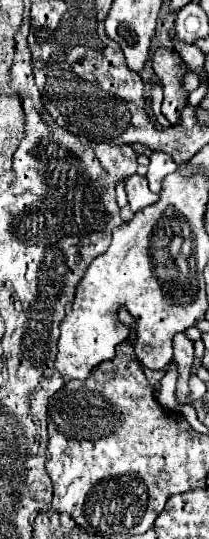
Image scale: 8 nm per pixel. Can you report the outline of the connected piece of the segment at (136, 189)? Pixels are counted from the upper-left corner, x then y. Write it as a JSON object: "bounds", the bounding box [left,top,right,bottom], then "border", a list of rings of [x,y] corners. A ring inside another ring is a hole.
{"bounds":[125,174,159,212],"border":[[[133,174],[125,180],[125,190],[127,190],[127,198],[129,198],[129,206],[133,212],[143,210],[145,206],[151,206],[159,200],[159,194],[151,192],[147,186],[147,178]]]}

